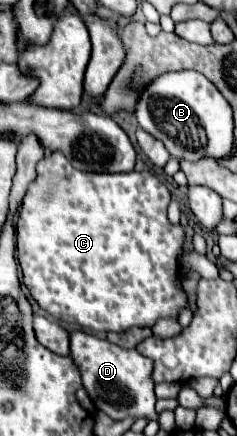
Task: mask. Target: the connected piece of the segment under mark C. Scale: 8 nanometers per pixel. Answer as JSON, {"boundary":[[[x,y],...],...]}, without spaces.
{"boundary":[[[52,153],[46,159],[42,159],[38,163],[38,177],[36,181],[28,187],[24,201],[22,201],[22,209],[18,213],[18,259],[20,259],[20,267],[24,273],[24,285],[28,287],[32,299],[44,309],[48,311],[54,319],[66,321],[66,323],[76,323],[82,325],[90,331],[126,331],[130,327],[144,327],[144,325],[154,325],[158,317],[176,317],[178,309],[186,305],[186,293],[182,289],[176,287],[176,277],[178,277],[178,255],[184,243],[184,231],[180,225],[170,225],[168,217],[166,217],[166,209],[170,203],[170,193],[168,189],[158,181],[158,177],[154,177],[152,173],[138,173],[138,171],[130,171],[130,173],[118,173],[118,175],[110,175],[110,173],[100,173],[100,175],[92,175],[92,173],[84,173],[84,171],[76,171],[62,155]]]}

